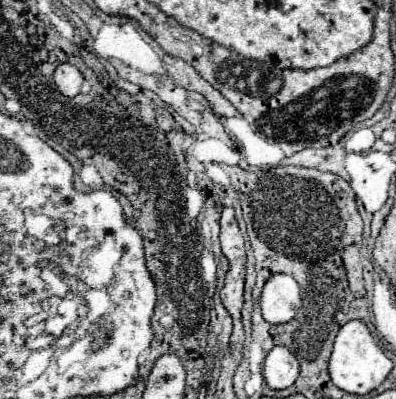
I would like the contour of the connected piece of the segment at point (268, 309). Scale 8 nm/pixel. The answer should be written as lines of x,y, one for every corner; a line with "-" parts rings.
277,273
269,277
263,285
259,305
265,321
289,323
295,317
297,309
301,307
297,281
293,281
293,277
285,273

